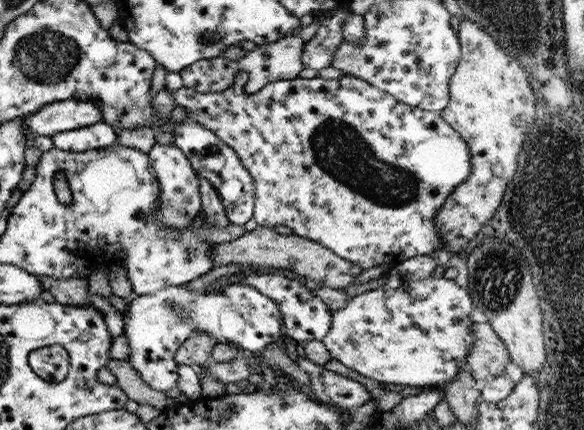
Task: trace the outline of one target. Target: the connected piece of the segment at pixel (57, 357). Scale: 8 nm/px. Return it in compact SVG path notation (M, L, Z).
M55 344L31 352L29 362L39 377L57 384L67 378L70 357L62 345Z

